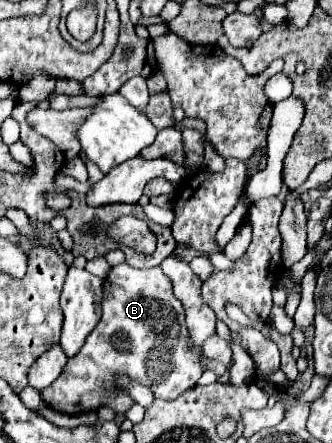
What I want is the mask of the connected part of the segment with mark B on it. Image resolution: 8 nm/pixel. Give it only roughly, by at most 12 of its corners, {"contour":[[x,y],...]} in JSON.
{"contour":[[113,266],[103,316],[43,400],[77,416],[177,398],[203,374],[171,280]]}

